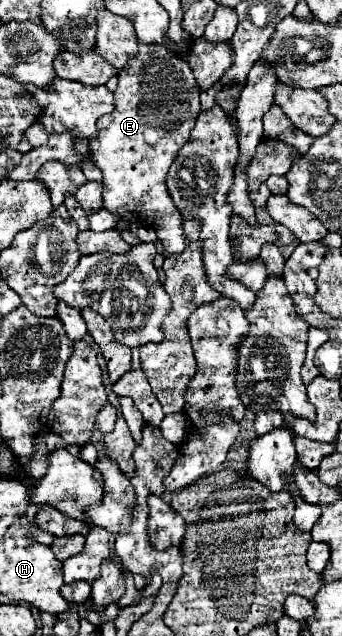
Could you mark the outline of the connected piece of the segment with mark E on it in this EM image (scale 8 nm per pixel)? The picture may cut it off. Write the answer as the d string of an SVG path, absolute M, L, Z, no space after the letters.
M139 43L139 55L127 63L127 67L119 73L119 85L115 91L115 111L101 117L97 127L97 135L89 141L91 161L103 173L103 207L107 211L119 213L119 217L127 223L149 221L159 241L163 243L163 257L183 253L185 235L179 219L179 211L171 203L171 195L167 195L165 177L171 163L177 157L177 151L187 143L191 129L195 127L199 115L199 87L195 87L195 77L191 75L191 67L187 67L185 59L171 55L165 47L147 47Z

